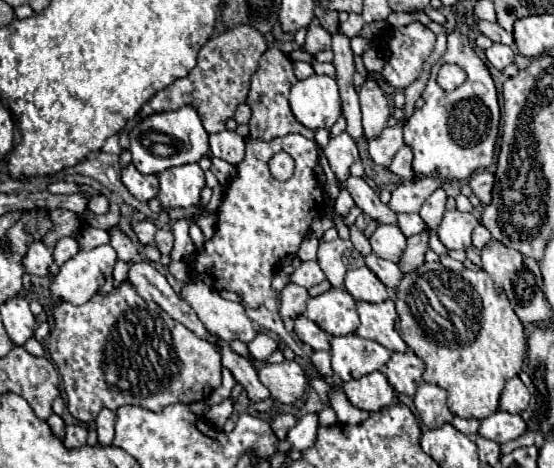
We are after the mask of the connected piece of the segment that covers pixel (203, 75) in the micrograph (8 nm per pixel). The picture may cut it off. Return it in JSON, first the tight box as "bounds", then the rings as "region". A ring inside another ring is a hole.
{"bounds":[140,25,266,133],"region":[[[240,25],[238,29],[224,31],[214,35],[198,53],[198,65],[184,79],[174,81],[170,87],[156,93],[140,111],[140,117],[158,111],[172,111],[182,105],[194,105],[198,115],[202,117],[204,129],[208,133],[218,133],[226,129],[226,121],[234,117],[234,111],[240,103],[246,101],[250,79],[258,69],[258,57],[266,51],[266,41],[260,33],[254,33],[248,25]]]}

